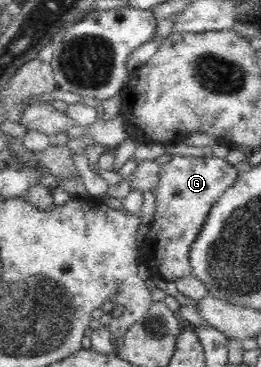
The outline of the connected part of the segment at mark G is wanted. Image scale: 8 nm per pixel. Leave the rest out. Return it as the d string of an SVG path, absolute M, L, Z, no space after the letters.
M210 153L202 158L173 156L168 164L161 166L159 186L154 190L156 210L148 234L155 238L153 260L164 279L176 282L192 275L189 248L212 206L236 183L239 174L239 170L229 165L225 158L215 158Z

